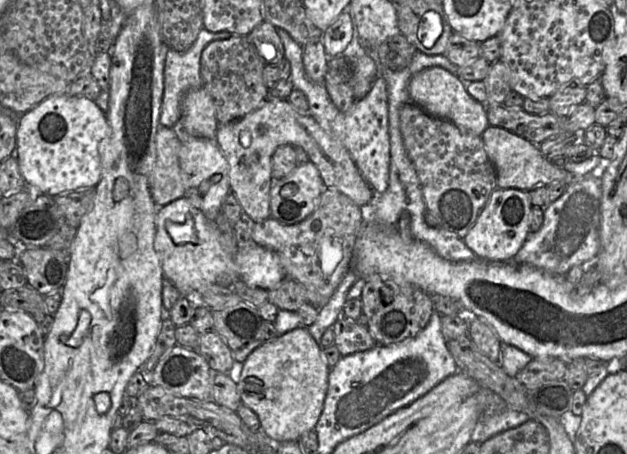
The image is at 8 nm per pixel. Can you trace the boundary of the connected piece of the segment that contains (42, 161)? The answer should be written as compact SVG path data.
M69 94L51 96L18 116L16 152L20 173L26 184L39 190L42 195L57 196L84 188L96 188L101 178L107 134L106 113L103 113L95 101Z

